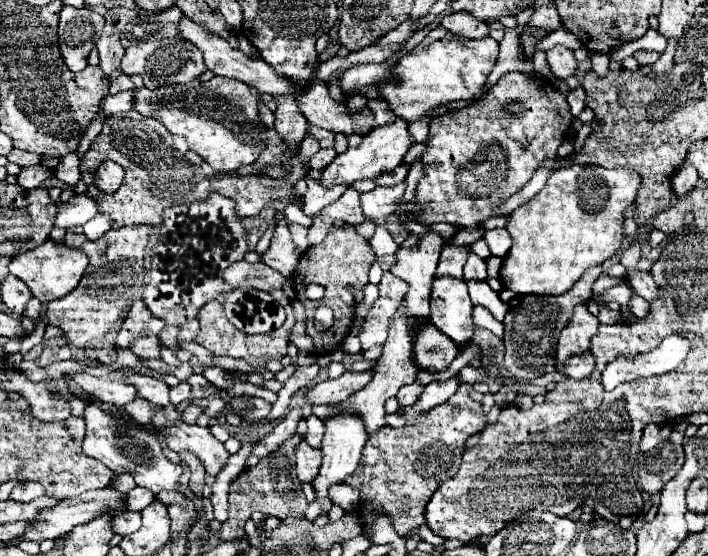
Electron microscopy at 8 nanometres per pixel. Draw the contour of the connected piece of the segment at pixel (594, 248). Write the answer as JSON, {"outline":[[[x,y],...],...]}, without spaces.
{"outline":[[[568,166],[556,170],[546,186],[536,194],[528,204],[516,208],[506,224],[506,230],[512,236],[512,248],[508,250],[502,268],[500,280],[502,286],[514,294],[550,294],[558,296],[568,292],[582,274],[612,258],[622,248],[622,224],[624,212],[634,204],[636,192],[640,188],[640,174],[634,170],[606,170],[598,166]]]}

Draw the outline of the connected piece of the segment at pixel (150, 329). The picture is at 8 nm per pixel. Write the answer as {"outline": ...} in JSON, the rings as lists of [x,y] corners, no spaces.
{"outline":[[[136,300],[128,312],[126,322],[122,324],[122,330],[116,338],[116,346],[122,350],[128,350],[130,344],[140,338],[140,336],[158,336],[162,332],[166,324],[158,318],[154,318],[150,314],[150,310],[146,310],[142,300]]]}

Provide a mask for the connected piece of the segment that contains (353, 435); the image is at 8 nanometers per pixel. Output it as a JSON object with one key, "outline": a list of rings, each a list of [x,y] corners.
{"outline":[[[342,414],[342,418],[330,418],[330,422],[326,422],[326,432],[322,440],[322,466],[318,476],[312,480],[316,502],[322,502],[322,514],[328,514],[332,508],[332,502],[328,496],[330,486],[342,484],[358,468],[360,454],[366,440],[368,440],[368,434],[362,430],[362,422],[358,422],[358,418],[346,418],[346,414]]]}

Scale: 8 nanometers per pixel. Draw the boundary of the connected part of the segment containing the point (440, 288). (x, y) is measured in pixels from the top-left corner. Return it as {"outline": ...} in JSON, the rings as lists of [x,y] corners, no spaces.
{"outline":[[[436,278],[432,286],[432,298],[430,298],[430,320],[436,324],[438,330],[442,330],[448,338],[452,338],[456,344],[464,346],[474,336],[474,322],[472,322],[472,302],[468,296],[466,282],[456,282],[456,278]]]}

